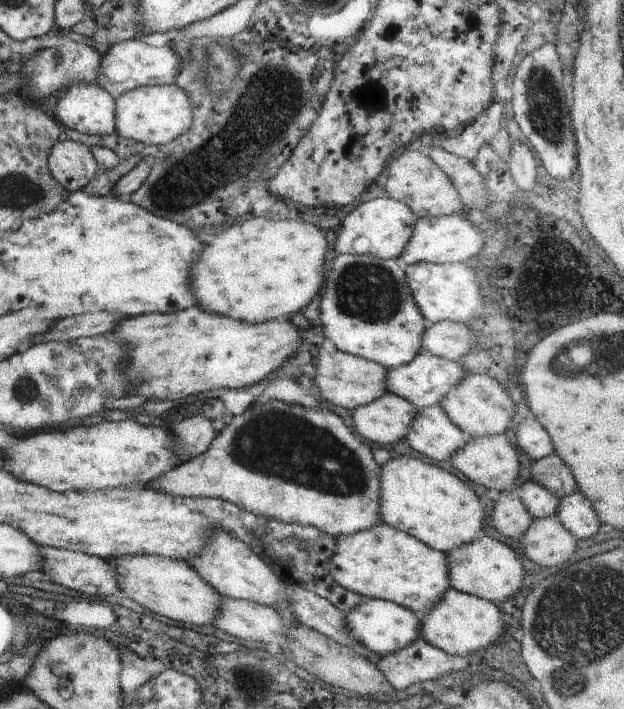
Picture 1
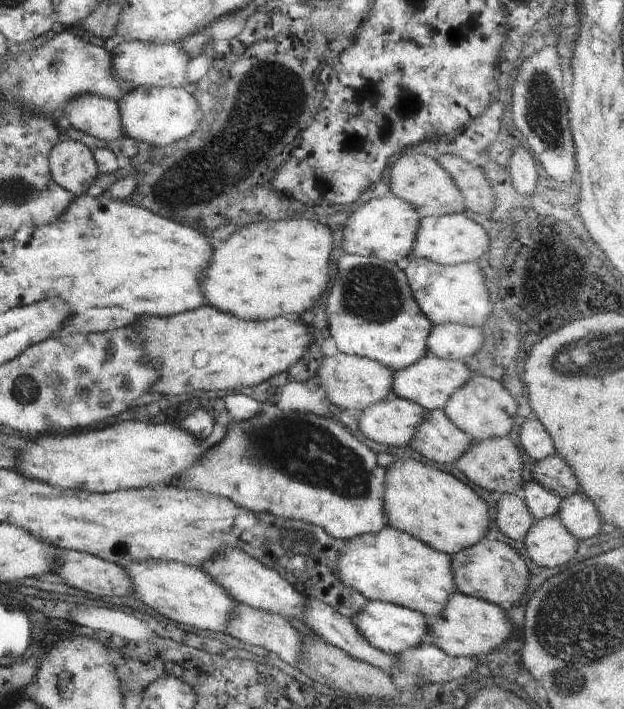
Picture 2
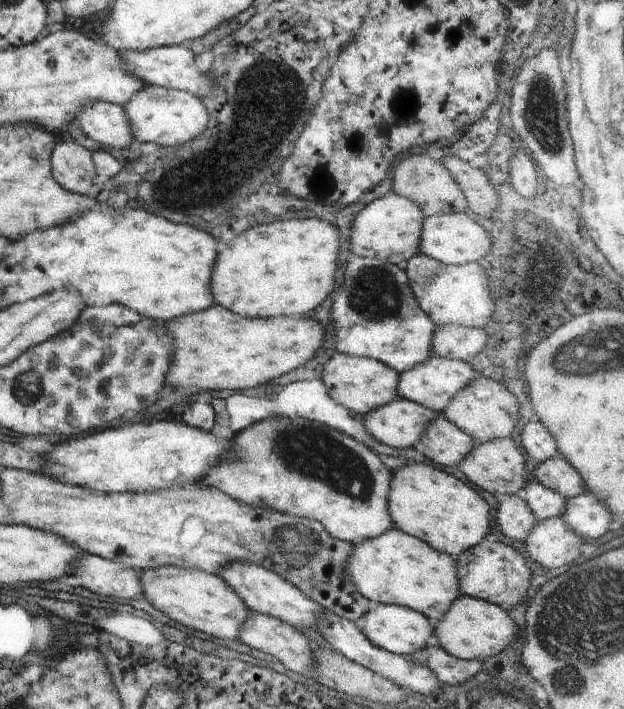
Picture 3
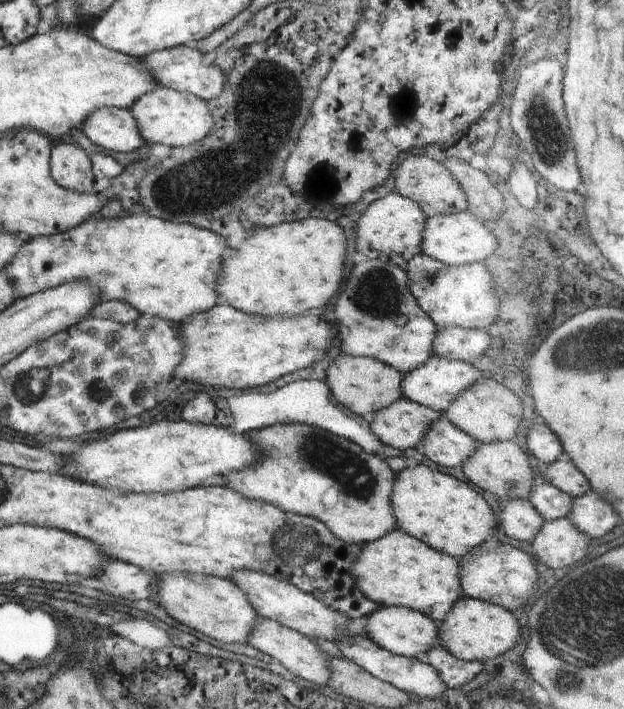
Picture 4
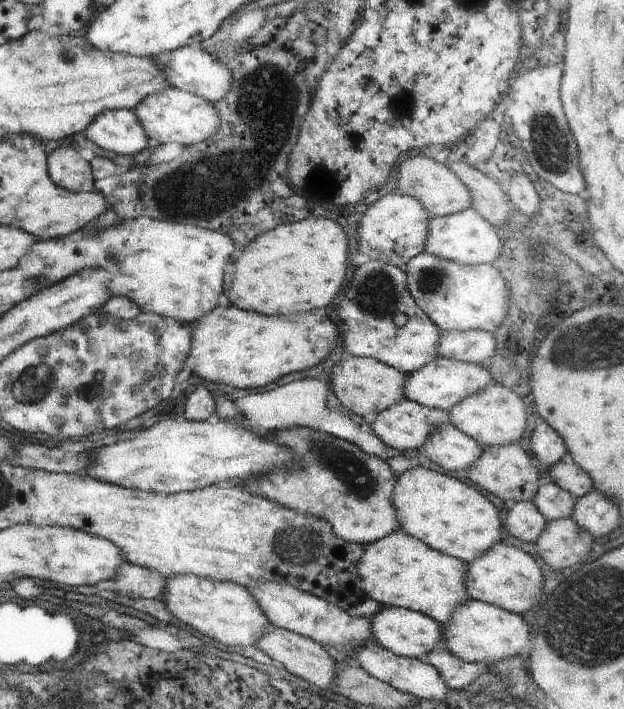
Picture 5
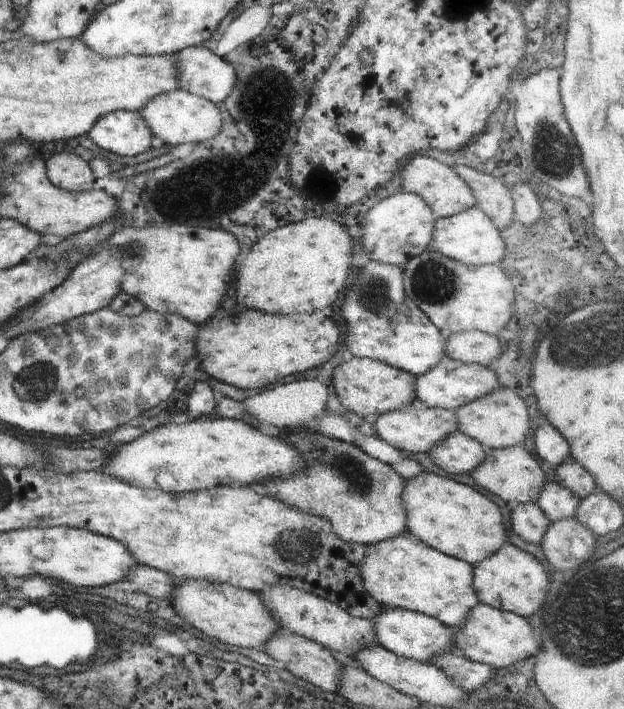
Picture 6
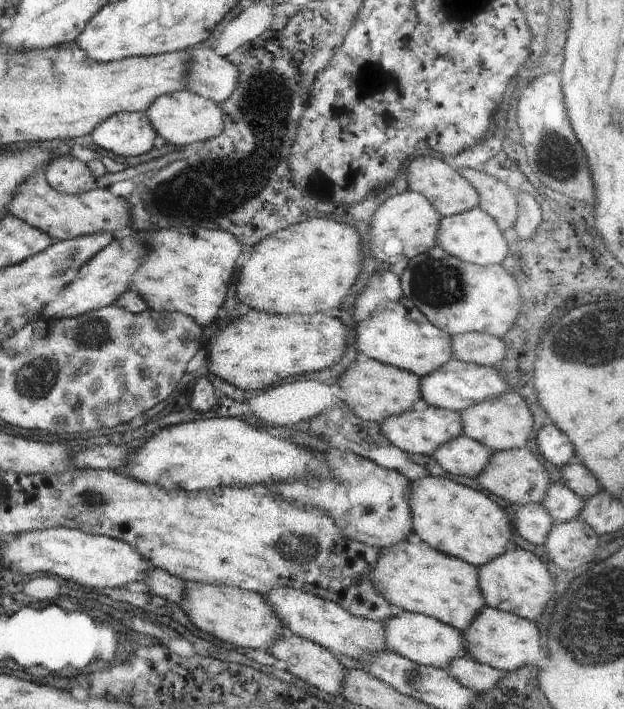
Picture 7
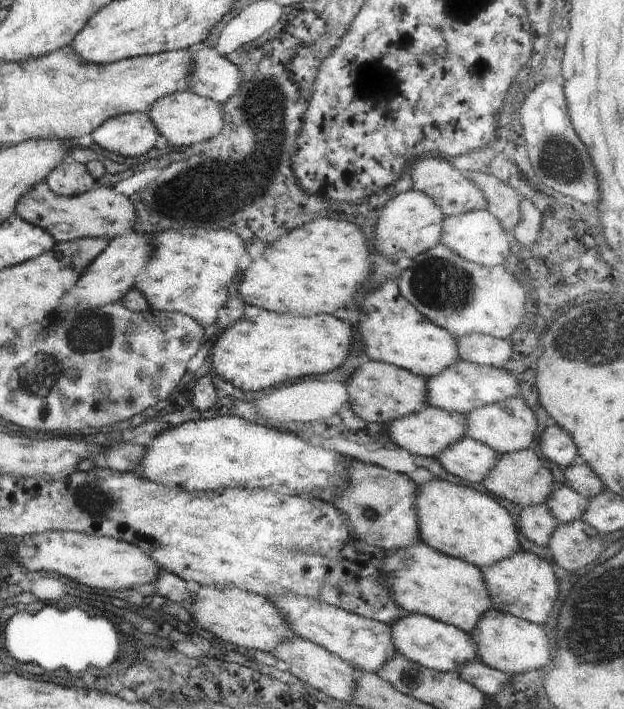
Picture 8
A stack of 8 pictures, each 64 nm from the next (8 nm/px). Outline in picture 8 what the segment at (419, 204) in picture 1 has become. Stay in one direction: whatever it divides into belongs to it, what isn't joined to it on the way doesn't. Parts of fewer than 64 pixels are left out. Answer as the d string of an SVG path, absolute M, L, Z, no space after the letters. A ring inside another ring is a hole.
M422 158L418 160L411 170L412 189L427 194L441 207L445 217L467 213L473 210L484 210L487 208L487 199L482 191L463 172L452 166L444 158Z

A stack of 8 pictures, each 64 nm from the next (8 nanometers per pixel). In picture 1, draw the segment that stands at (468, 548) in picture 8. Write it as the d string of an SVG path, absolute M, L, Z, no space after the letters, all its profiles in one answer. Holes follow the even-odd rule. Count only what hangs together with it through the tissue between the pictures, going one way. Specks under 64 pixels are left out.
M392 455L381 466L379 515L382 522L447 553L483 532L484 506L472 488L438 465L407 455Z

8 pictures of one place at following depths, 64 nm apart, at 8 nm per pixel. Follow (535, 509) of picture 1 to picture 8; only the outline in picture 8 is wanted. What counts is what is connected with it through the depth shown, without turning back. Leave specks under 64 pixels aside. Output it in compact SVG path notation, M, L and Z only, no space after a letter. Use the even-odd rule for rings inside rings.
M559 484L554 486L545 502L550 514L559 523L569 523L581 520L589 505L589 499L584 498L569 486Z

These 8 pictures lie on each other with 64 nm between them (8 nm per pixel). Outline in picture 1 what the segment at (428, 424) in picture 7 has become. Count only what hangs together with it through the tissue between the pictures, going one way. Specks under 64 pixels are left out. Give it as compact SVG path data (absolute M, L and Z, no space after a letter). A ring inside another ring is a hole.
M389 390L375 401L352 411L356 432L375 444L392 444L405 438L417 408Z

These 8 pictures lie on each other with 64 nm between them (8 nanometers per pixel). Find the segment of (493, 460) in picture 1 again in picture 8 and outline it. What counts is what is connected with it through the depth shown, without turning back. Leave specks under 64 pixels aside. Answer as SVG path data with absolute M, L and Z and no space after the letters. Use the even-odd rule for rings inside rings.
M532 448L498 454L493 468L480 483L494 496L524 507L545 503L551 490L557 485L552 472L544 466Z

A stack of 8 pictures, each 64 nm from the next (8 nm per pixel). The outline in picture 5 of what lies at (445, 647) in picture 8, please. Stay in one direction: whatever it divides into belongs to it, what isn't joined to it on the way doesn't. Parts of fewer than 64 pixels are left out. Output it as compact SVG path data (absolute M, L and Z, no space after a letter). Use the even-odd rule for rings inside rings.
M383 607L378 614L370 618L370 621L373 639L398 656L423 660L432 649L443 645L443 628L439 622L404 607Z

